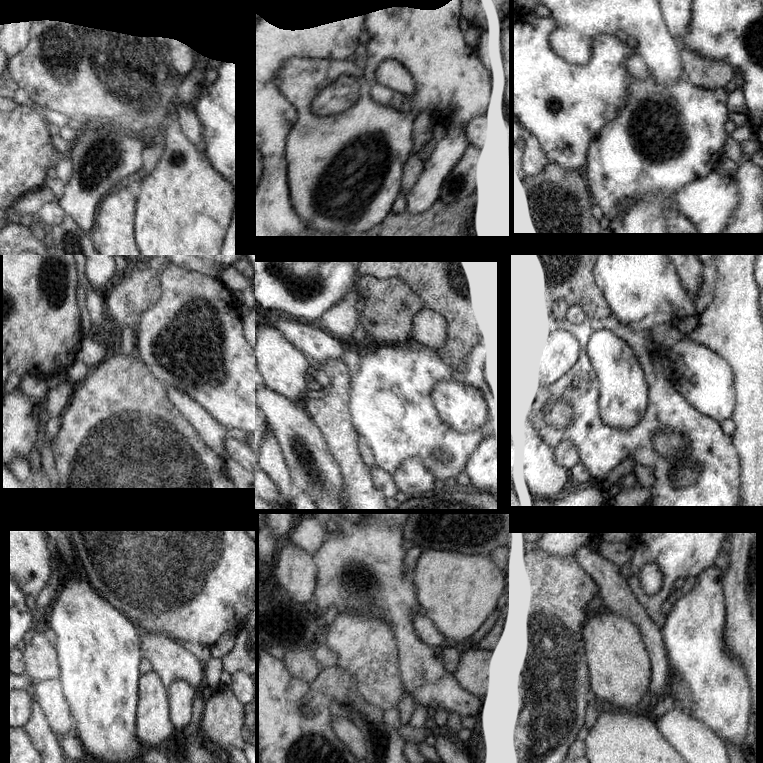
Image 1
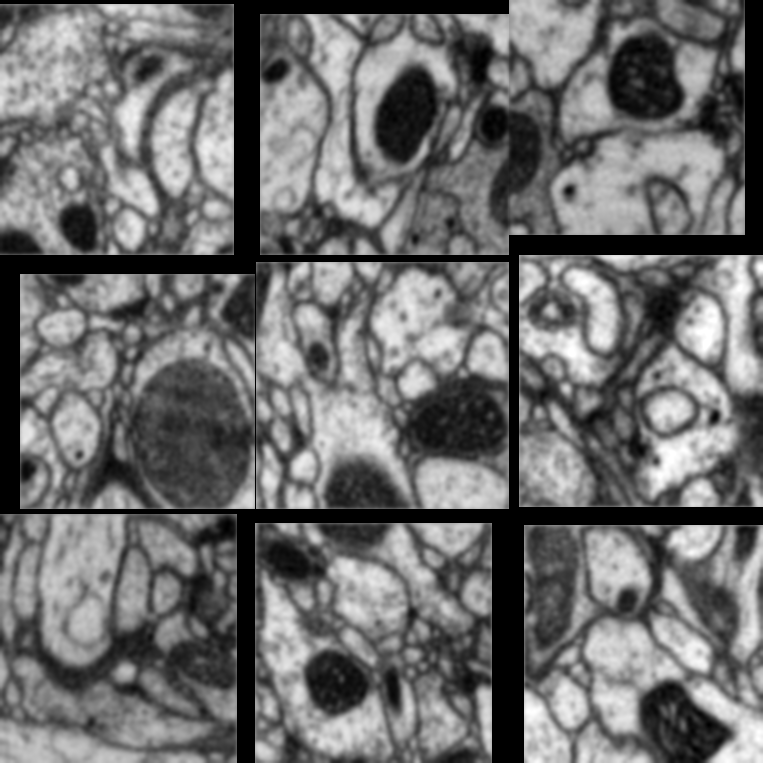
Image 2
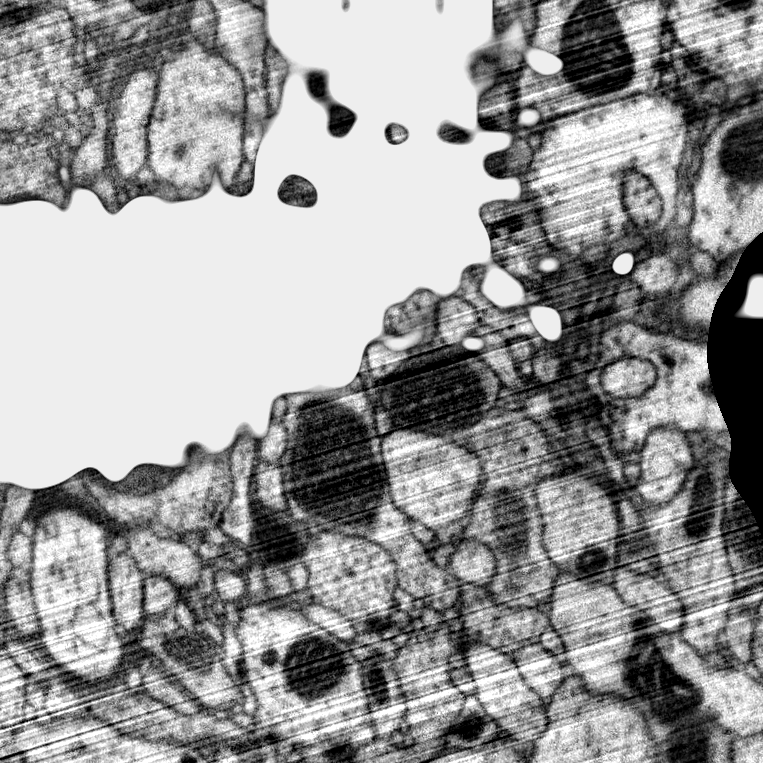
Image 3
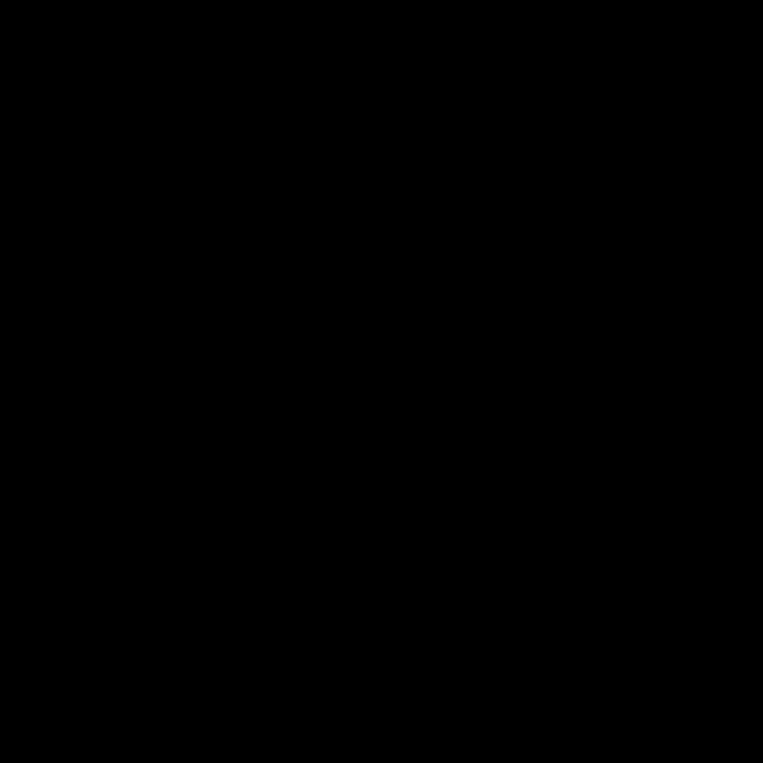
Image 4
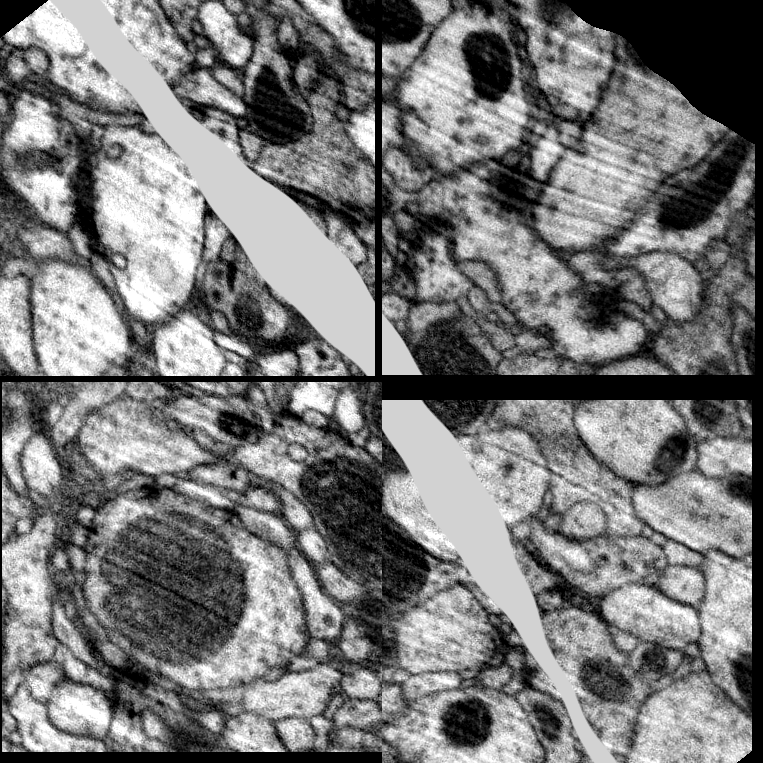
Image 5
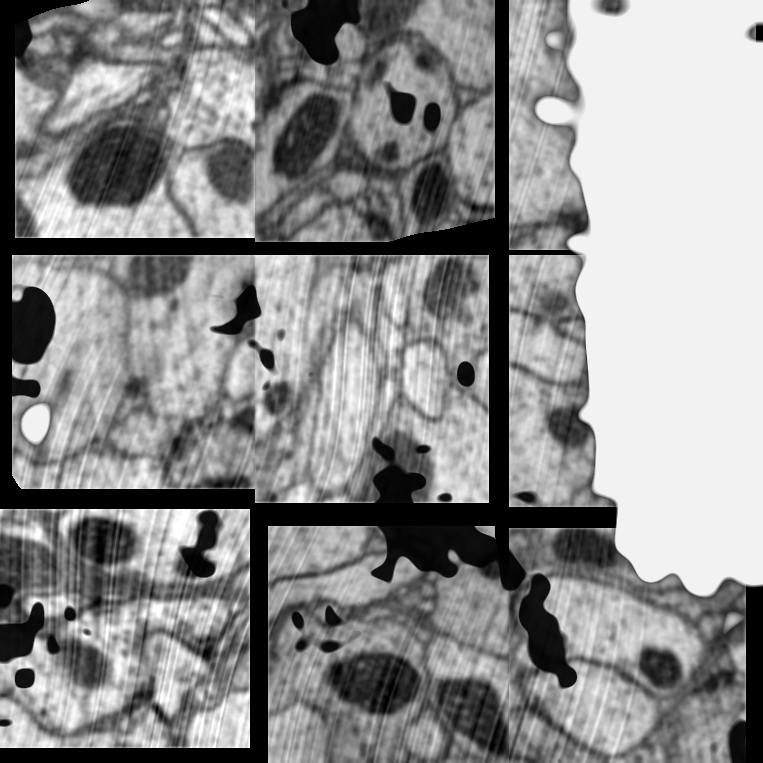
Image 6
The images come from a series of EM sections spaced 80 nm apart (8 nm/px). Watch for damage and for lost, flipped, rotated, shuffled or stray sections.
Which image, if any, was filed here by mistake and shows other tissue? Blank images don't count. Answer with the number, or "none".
6

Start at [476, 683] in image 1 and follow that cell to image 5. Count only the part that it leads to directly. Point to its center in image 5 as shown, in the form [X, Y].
[586, 520]

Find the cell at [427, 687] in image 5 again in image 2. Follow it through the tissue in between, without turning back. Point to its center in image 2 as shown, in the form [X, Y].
[352, 639]

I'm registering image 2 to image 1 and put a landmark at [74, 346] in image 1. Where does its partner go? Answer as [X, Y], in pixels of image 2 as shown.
[146, 308]

